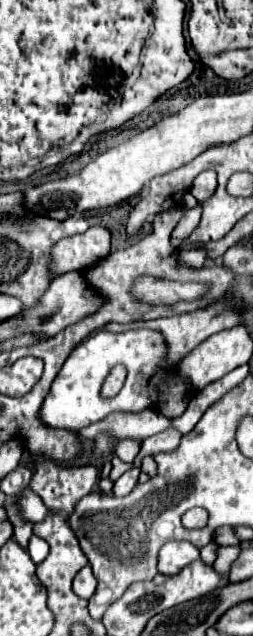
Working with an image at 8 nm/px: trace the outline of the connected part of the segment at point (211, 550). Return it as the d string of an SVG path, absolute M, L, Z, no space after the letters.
M215 540L209 542L205 548L201 548L201 560L203 560L205 564L213 566L213 562L215 562L215 558L217 558L217 550L219 550L219 544L217 544Z

